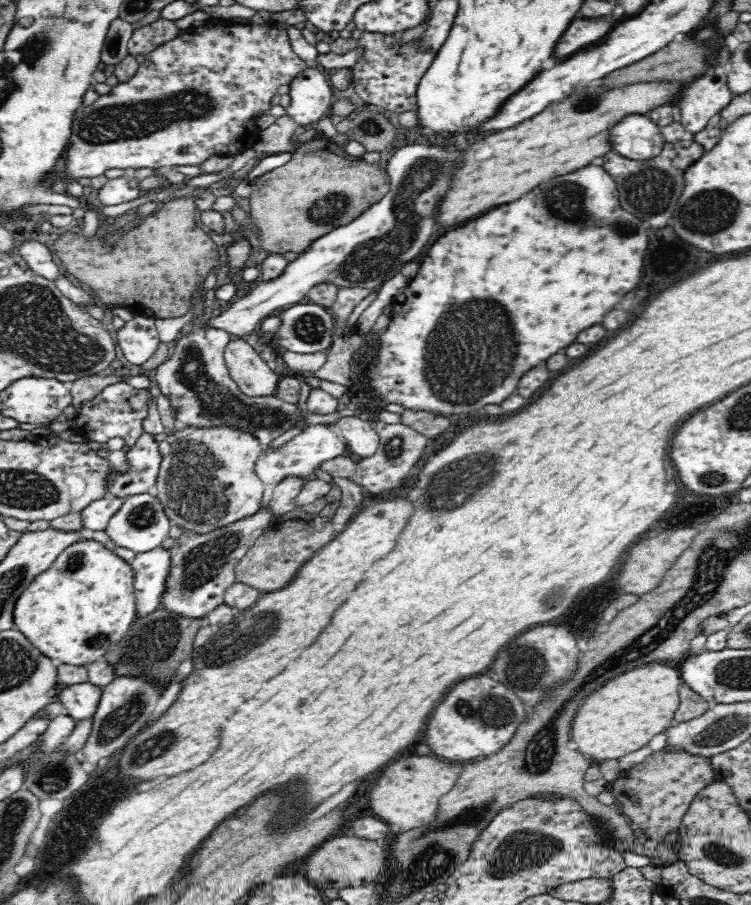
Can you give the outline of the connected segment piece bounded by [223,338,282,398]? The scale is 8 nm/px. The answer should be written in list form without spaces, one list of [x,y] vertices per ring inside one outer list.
[[[242,338],[231,340],[223,352],[225,365],[240,390],[252,396],[273,396],[282,375],[272,371]]]

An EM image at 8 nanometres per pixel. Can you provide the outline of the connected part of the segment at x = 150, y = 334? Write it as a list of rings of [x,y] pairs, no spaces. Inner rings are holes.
[[[135,316],[117,329],[117,343],[130,364],[141,366],[152,358],[160,343],[155,319]]]

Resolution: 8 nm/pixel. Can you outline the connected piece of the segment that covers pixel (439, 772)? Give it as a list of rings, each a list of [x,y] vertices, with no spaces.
[[[430,756],[402,758],[382,772],[370,792],[370,806],[384,822],[396,824],[402,832],[418,826],[428,826],[438,816],[438,800],[442,798],[442,794],[452,790],[462,770],[464,766],[460,764],[448,764]]]

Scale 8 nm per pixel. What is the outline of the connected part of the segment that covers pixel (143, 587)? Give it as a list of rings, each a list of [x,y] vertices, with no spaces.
[[[162,546],[148,552],[138,552],[131,565],[135,580],[136,620],[160,608],[160,596],[165,591],[165,582],[170,572],[170,553]]]

